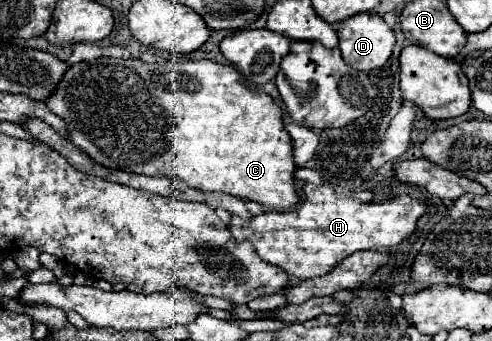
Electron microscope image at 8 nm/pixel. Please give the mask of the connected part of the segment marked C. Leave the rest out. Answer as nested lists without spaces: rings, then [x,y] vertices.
[[[99,57],[95,61],[83,61],[83,63],[75,63],[71,65],[65,75],[61,77],[57,89],[47,97],[45,105],[59,115],[65,123],[67,123],[67,133],[71,137],[71,141],[81,147],[91,159],[95,159],[97,163],[111,167],[111,169],[123,169],[129,173],[141,173],[141,175],[151,175],[151,177],[163,177],[163,175],[173,175],[183,179],[189,187],[199,189],[199,191],[221,191],[221,193],[229,193],[233,197],[241,197],[241,199],[249,199],[249,201],[257,201],[267,209],[275,209],[275,211],[287,211],[297,203],[297,191],[295,191],[295,183],[293,183],[293,171],[295,171],[295,163],[293,163],[293,149],[291,149],[291,137],[285,133],[283,127],[283,119],[281,119],[281,109],[273,103],[273,99],[267,93],[261,91],[253,91],[247,85],[243,85],[241,81],[235,81],[237,69],[233,65],[221,65],[209,59],[199,59],[199,61],[191,61],[191,59],[181,59],[181,61],[167,61],[167,63],[143,63],[141,59],[115,59],[115,57]]]

